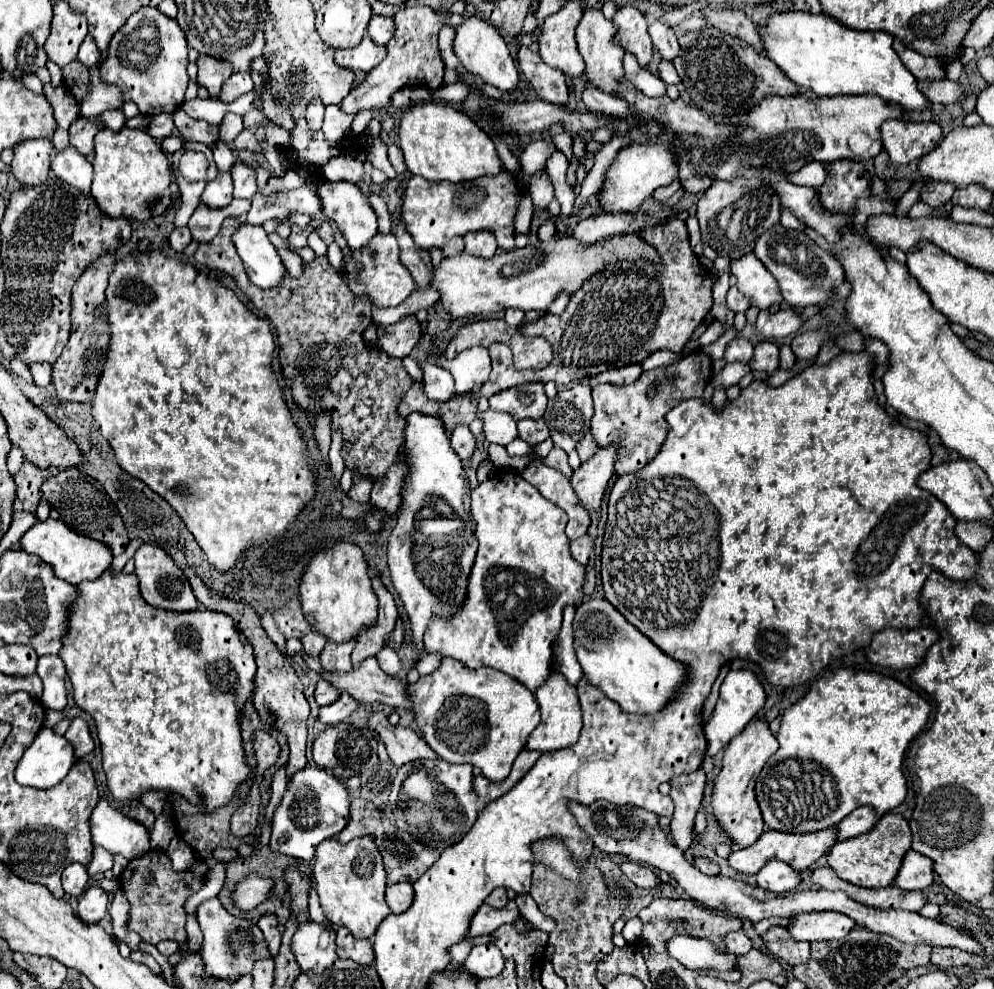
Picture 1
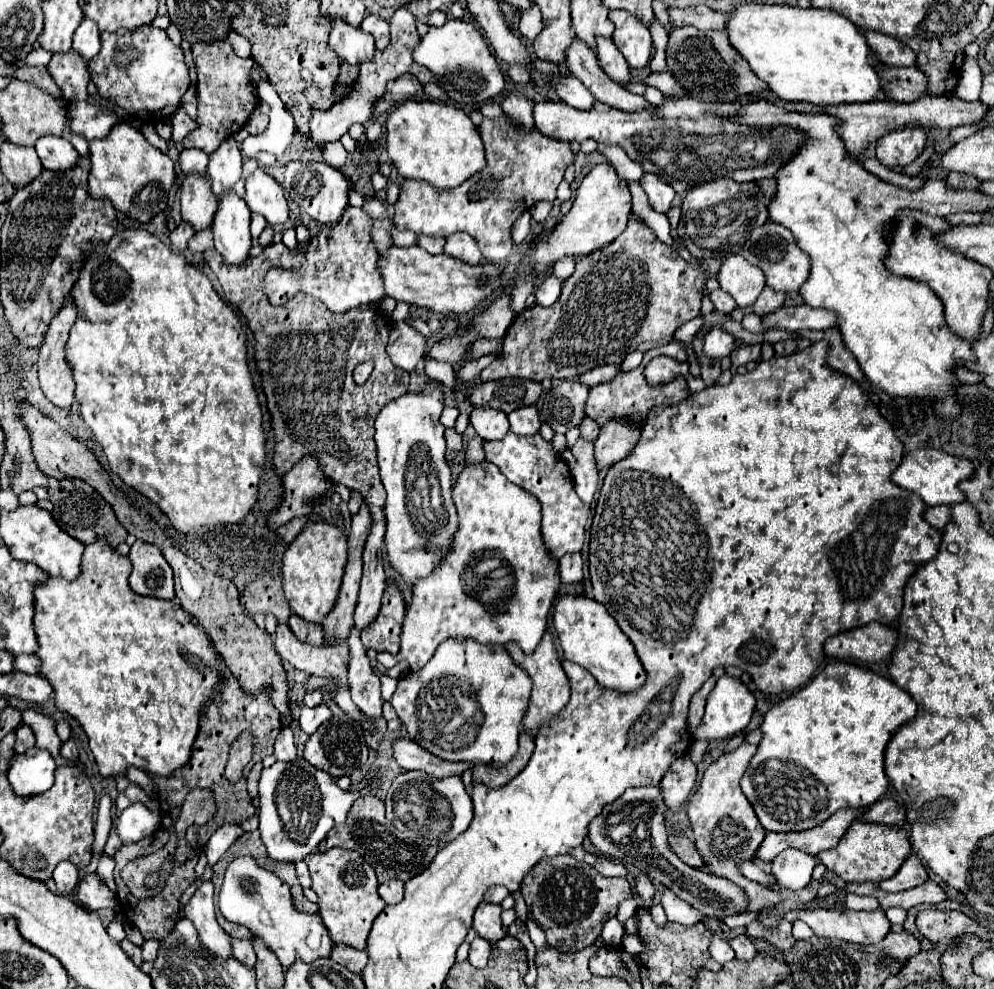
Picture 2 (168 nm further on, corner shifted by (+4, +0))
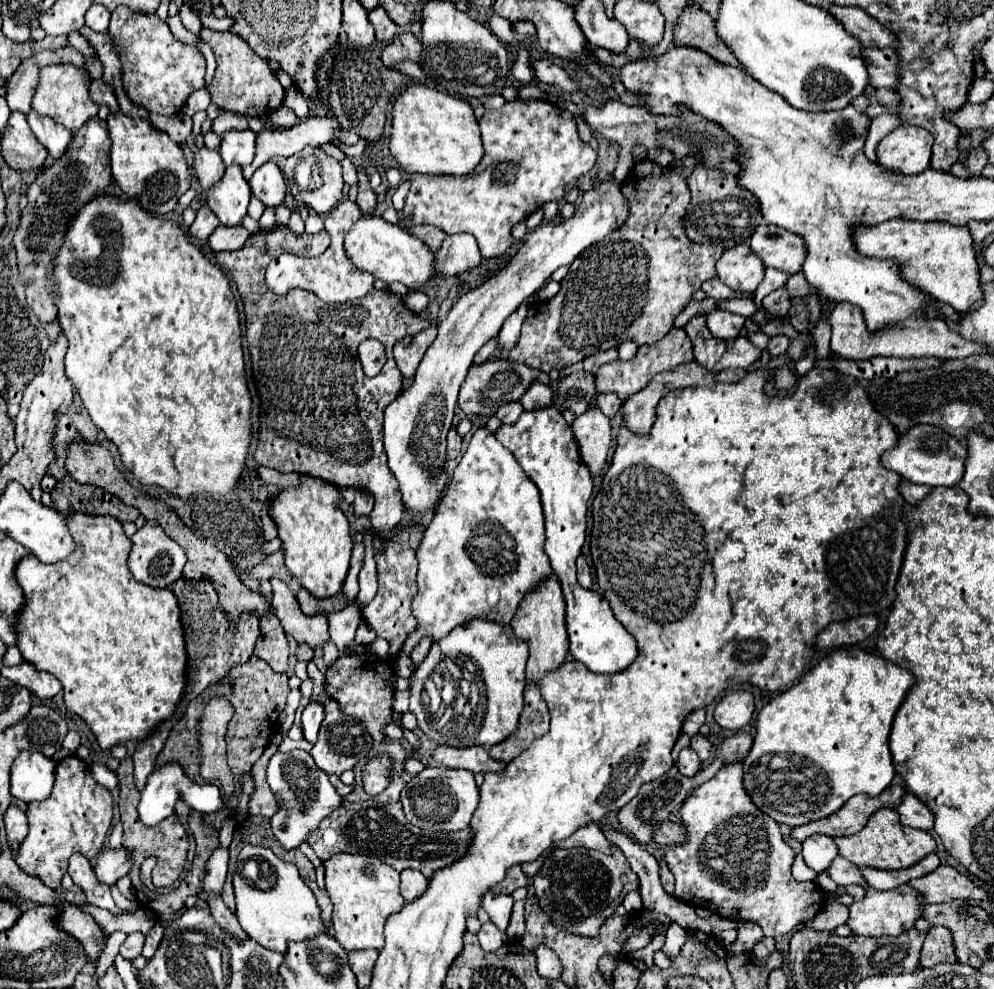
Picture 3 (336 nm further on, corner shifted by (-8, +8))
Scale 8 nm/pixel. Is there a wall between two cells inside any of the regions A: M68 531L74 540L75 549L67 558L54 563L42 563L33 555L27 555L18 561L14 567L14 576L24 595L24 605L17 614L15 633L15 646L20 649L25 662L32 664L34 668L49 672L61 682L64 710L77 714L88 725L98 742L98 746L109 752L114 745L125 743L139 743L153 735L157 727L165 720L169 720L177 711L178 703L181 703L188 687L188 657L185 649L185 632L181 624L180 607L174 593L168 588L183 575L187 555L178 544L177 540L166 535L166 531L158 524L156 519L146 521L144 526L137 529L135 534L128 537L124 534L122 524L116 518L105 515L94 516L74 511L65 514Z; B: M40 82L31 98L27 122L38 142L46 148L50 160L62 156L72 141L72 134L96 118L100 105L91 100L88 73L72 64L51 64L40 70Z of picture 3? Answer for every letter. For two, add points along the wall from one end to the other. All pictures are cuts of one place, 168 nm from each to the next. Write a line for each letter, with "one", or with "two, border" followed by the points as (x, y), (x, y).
A: two, border (129, 537), (131, 548), (126, 564), (131, 574), (146, 585), (167, 587)
B: two, border (31, 109), (40, 115), (47, 115), (72, 132)

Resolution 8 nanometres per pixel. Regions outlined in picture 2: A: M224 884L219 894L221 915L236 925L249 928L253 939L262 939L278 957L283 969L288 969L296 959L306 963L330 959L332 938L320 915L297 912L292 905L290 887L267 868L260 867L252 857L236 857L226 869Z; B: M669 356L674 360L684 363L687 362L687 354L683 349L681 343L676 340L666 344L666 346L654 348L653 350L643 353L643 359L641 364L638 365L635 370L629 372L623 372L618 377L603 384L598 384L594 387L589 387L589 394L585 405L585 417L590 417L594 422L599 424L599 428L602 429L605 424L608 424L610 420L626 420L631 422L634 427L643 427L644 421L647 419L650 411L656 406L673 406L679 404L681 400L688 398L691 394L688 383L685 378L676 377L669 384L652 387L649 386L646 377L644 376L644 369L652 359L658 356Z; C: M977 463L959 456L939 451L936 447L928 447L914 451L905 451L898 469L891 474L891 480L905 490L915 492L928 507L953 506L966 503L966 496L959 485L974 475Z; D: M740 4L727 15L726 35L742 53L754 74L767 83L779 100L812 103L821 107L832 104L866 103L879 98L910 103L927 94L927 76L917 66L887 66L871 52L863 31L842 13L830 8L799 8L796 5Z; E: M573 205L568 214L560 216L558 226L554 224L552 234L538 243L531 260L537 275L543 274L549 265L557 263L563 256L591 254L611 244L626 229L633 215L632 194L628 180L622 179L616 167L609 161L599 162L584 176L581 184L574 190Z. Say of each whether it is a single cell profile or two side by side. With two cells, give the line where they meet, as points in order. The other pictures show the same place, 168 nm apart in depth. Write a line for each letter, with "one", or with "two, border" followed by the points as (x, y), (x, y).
A: one
B: one
C: one
D: two, border (885, 65), (881, 71), (884, 95)
E: one

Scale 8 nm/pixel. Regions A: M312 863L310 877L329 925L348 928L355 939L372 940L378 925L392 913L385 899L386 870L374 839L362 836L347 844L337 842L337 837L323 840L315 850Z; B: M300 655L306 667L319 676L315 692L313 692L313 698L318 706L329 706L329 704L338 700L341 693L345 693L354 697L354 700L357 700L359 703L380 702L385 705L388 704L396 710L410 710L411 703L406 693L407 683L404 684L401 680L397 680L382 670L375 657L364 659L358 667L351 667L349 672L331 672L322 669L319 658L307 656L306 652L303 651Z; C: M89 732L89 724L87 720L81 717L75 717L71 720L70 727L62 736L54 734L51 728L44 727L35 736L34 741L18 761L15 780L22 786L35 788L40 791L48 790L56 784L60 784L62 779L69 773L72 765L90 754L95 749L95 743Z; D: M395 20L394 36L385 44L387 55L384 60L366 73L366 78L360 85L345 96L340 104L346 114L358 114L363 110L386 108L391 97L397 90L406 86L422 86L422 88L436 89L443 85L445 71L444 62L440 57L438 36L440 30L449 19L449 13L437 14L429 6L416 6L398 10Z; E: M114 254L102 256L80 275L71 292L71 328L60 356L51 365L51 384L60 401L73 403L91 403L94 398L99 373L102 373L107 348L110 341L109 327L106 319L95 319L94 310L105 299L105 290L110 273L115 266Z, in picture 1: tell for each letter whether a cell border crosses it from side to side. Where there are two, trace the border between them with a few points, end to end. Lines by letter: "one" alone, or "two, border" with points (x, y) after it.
A: one
B: two, border (319, 677), (325, 679), (340, 693)
C: two, border (64, 735), (63, 737), (73, 749), (73, 754), (78, 759)
D: one
E: one

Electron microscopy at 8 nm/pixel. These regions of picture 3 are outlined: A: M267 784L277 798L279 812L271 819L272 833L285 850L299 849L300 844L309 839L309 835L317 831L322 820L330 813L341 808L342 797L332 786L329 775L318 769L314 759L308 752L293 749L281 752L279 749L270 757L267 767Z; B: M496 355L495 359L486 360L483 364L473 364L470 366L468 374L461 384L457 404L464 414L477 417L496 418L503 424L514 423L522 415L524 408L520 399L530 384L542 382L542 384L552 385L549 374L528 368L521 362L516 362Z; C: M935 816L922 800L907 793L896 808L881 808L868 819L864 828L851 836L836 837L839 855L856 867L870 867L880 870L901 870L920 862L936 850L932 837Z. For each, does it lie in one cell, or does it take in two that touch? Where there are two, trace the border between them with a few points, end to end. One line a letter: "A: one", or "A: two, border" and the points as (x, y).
A: one
B: two, border (518, 401), (514, 400), (504, 403), (495, 412), (496, 414)
C: two, border (895, 808), (899, 821), (903, 825), (924, 829), (930, 833)

